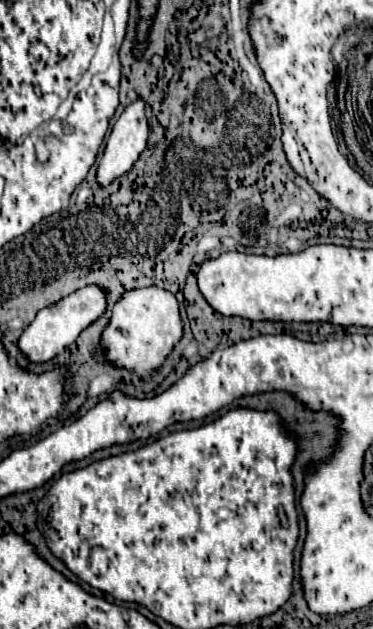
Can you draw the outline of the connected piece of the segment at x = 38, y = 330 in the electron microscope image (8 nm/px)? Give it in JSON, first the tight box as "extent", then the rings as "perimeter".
{"extent":[18,285,108,363],"perimeter":[[[86,285],[78,289],[76,293],[60,299],[58,303],[44,307],[38,311],[36,319],[26,325],[24,333],[18,339],[18,349],[30,363],[46,363],[52,361],[62,349],[66,349],[70,343],[76,341],[76,337],[94,321],[98,321],[108,307],[108,293],[100,285]]]}

